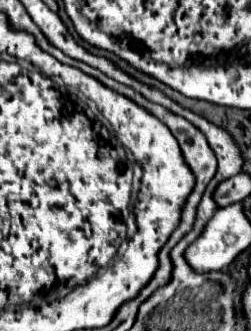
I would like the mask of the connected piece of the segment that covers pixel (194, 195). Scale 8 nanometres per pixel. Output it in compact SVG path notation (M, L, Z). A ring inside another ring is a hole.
M134 98L132 100L134 104L138 104L138 106L142 106L144 110L148 110L152 116L156 116L160 122L164 122L166 126L168 126L168 130L172 132L172 136L178 140L178 144L180 144L180 150L182 150L182 158L184 158L184 162L186 162L186 166L192 170L192 174L196 176L196 184L194 184L194 188L192 188L192 192L190 192L190 196L186 198L186 202L184 202L184 206L182 206L182 216L180 216L180 224L176 226L176 230L170 234L170 238L168 238L168 242L166 242L166 246L168 246L168 250L188 232L188 226L192 226L192 218L196 216L196 202L200 202L200 194L204 192L204 188L206 188L206 184L212 180L212 176L216 174L216 156L212 154L212 148L208 146L208 142L206 142L206 138L200 134L200 130L196 130L196 126L192 126L188 120L184 120L184 118L180 118L180 116L176 116L176 114L172 114L172 112L168 112L168 110L164 110L162 106L156 106L156 104L152 104L152 102L146 102L144 98Z

